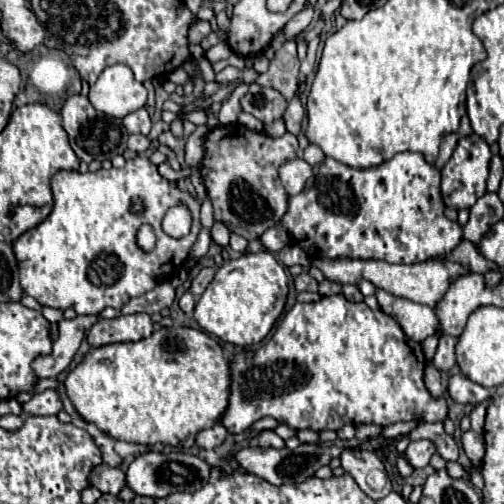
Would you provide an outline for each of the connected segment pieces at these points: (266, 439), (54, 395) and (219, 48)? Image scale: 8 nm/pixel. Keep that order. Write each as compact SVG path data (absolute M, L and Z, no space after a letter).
M272 430L260 432L260 436L256 436L250 444L252 446L260 446L260 448L284 448L284 440Z
M44 390L40 394L34 394L32 400L22 408L28 416L56 416L64 406L56 390Z
M220 42L220 44L212 46L212 48L206 52L206 56L208 56L208 60L210 60L210 62L226 60L230 54L232 54L232 52L230 52L230 48L228 48L228 44L226 44L226 42Z

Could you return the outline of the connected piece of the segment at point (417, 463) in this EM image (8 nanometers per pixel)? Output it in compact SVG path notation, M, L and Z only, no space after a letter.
M416 440L416 442L410 442L404 456L410 462L410 466L424 468L424 466L428 466L434 452L436 452L436 446L430 440Z

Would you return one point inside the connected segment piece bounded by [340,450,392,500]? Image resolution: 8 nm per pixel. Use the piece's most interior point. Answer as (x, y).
(357, 463)

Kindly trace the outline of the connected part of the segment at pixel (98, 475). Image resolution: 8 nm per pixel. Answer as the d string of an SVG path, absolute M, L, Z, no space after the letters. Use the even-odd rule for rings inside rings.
M98 466L90 474L90 484L96 486L100 492L108 492L118 496L118 492L126 486L126 474L120 468L108 468L108 466Z

